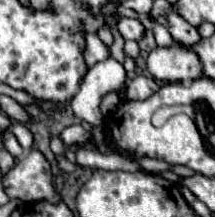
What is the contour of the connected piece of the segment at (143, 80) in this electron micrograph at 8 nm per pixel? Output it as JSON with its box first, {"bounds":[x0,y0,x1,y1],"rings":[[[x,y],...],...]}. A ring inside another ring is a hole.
{"bounds":[124,76,160,100],"rings":[[[134,76],[124,84],[124,94],[126,100],[146,100],[148,96],[152,96],[160,86],[148,78],[148,76]]]}

